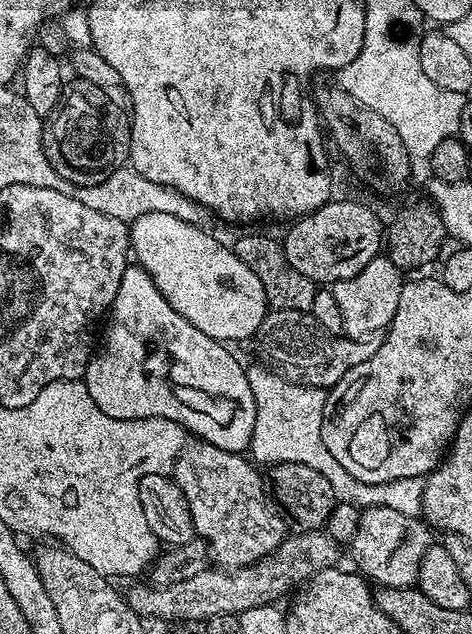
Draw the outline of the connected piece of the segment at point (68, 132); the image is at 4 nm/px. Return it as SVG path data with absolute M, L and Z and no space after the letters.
M75 78L64 85L63 95L57 108L53 108L53 112L46 115L43 123L43 147L49 164L53 164L55 171L65 180L69 180L75 186L96 186L98 182L104 182L113 172L124 169L128 165L131 156L131 120L121 108L117 108L117 104L109 100L109 96L105 96L105 92L101 92L101 88L97 88L97 84L89 84L84 78Z

